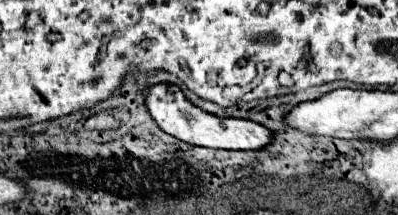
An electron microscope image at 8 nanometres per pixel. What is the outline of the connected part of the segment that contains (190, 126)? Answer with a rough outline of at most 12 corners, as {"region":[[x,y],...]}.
{"region":[[175,84],[145,90],[159,128],[187,144],[261,150],[273,132],[193,106]]}

